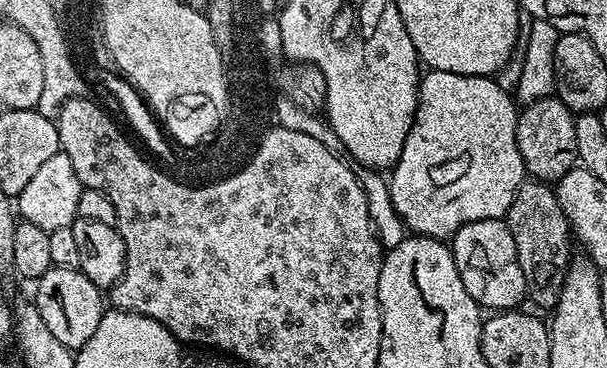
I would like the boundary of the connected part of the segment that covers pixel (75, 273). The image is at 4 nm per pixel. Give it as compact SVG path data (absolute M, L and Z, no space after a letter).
M53 266L45 274L37 278L35 282L37 298L35 304L39 315L43 315L43 323L51 330L51 335L63 343L63 347L74 351L81 349L87 339L95 333L95 327L99 327L99 319L107 312L107 305L101 302L102 290L97 288L87 275L83 275L80 269L71 267Z

